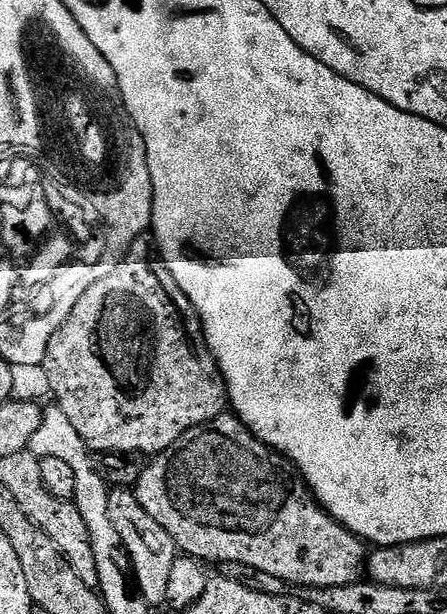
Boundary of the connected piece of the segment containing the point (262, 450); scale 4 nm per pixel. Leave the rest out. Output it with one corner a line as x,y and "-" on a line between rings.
234,413
221,414
212,423
205,423
202,427
193,428
189,434
177,440
169,449
160,451
144,466
141,477
133,490
137,501
141,501
141,509
145,509
145,513
149,513
149,517
153,517
153,521
157,521
157,525
161,525
161,529
165,529
165,533
169,533
169,537
173,537
176,548
182,554
190,555
191,558
200,560
204,564
240,563
242,567
252,567
261,573
271,573
273,577
281,577
281,581
285,581
292,588
304,587
304,589
357,583
360,582
361,576
364,574
369,551
363,540
349,529
345,529
325,508
319,506
319,500
303,480
299,468
287,456
280,455
279,452
266,447

